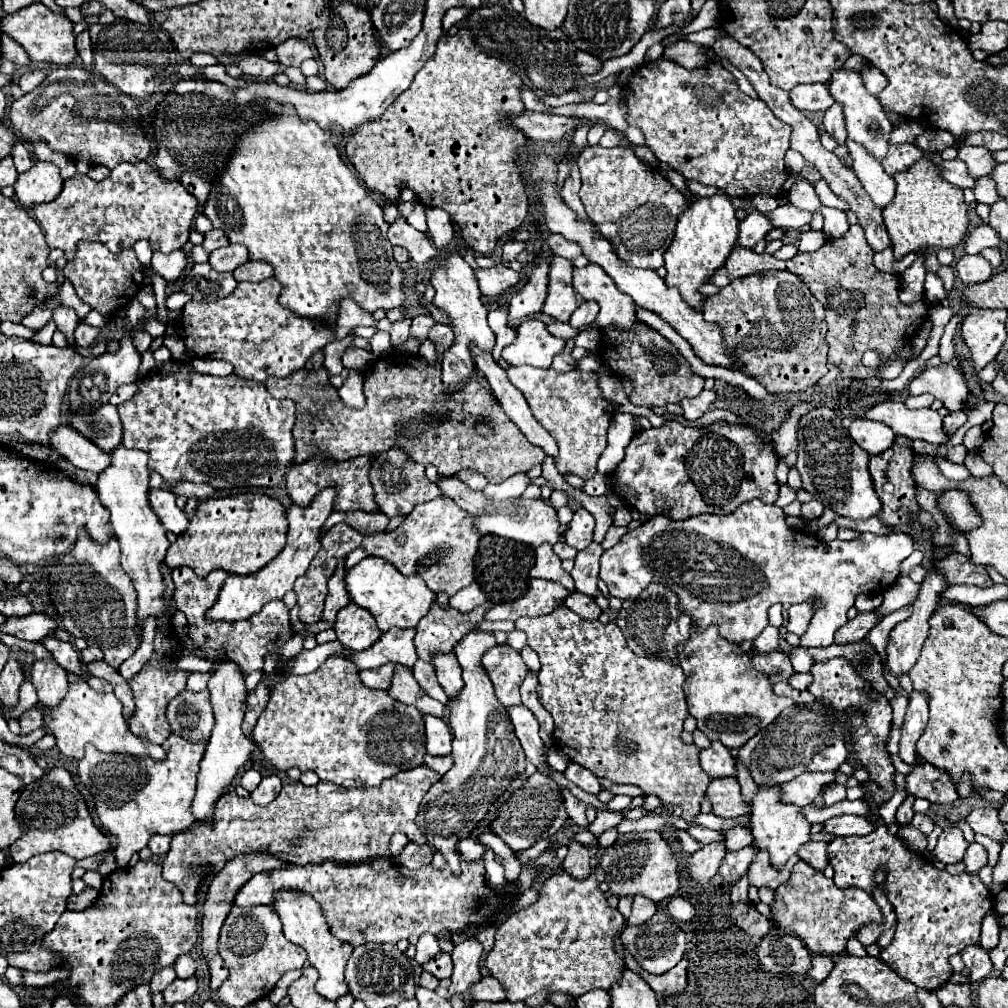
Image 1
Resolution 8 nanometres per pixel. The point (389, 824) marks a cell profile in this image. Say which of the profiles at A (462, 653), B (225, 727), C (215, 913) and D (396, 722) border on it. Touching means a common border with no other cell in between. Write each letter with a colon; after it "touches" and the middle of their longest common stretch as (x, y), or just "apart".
A: touches (418, 809)
B: touches (214, 807)
C: touches (250, 853)
D: touches (369, 786)

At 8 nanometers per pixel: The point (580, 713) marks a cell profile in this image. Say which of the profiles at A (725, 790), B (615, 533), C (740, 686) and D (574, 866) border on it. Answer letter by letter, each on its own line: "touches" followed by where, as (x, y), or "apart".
A: touches (707, 787)
B: apart
C: touches (683, 688)
D: apart

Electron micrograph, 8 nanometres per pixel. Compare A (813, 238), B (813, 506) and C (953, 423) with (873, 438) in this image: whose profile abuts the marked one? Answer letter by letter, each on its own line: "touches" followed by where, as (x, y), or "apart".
A: apart
B: apart
C: apart

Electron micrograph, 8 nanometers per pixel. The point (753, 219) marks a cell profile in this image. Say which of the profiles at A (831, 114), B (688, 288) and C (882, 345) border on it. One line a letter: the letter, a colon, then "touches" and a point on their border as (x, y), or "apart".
A: apart
B: touches (738, 232)
C: touches (744, 247)

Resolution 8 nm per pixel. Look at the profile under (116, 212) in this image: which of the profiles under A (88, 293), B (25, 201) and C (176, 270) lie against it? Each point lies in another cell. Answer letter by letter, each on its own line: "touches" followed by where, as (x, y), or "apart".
A: touches (96, 241)
B: touches (51, 200)
C: touches (167, 253)

